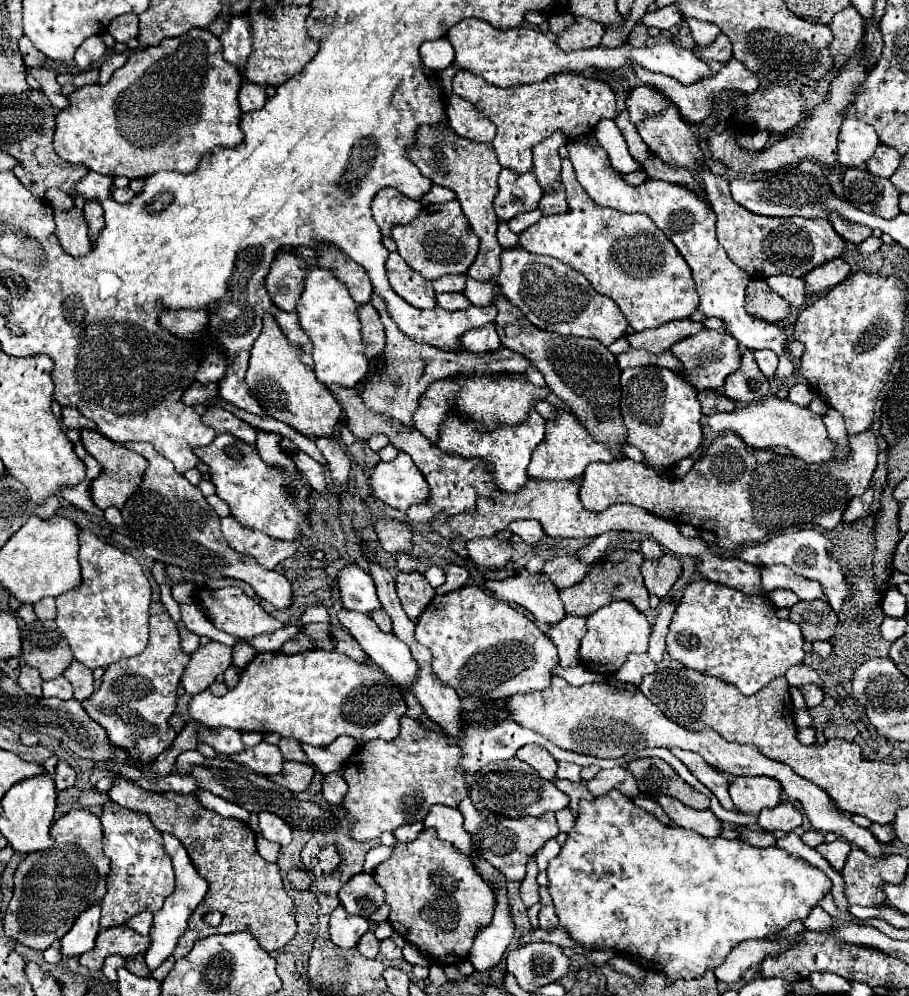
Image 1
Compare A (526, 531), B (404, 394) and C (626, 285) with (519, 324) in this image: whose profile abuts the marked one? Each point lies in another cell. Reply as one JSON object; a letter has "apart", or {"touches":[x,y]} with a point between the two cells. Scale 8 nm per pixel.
{"A":"apart","B":{"touches":[519,353]},"C":"apart"}

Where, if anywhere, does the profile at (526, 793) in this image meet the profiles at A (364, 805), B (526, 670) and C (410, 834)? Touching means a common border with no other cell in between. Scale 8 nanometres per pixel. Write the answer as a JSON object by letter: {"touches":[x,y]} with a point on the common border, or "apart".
{"A":{"touches":[466,790]},"B":"apart","C":"apart"}

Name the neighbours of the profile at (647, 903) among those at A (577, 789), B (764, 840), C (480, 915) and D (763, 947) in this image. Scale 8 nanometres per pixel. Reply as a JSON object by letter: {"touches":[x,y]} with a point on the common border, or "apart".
{"A":{"touches":[584,799]},"B":{"touches":[757,846]},"C":"apart","D":{"touches":[736,945]}}

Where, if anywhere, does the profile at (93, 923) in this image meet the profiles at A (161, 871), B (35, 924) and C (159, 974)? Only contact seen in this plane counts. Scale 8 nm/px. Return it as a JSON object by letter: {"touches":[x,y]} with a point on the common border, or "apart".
{"A":{"touches":[100,916]},"B":{"touches":[78,917]},"C":"apart"}

